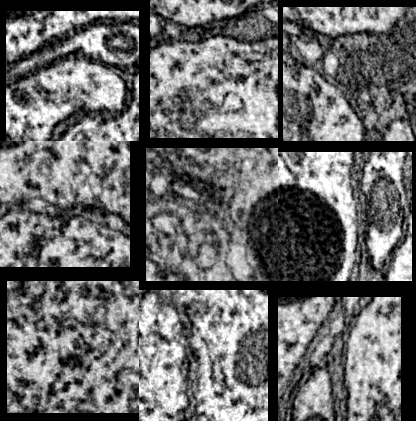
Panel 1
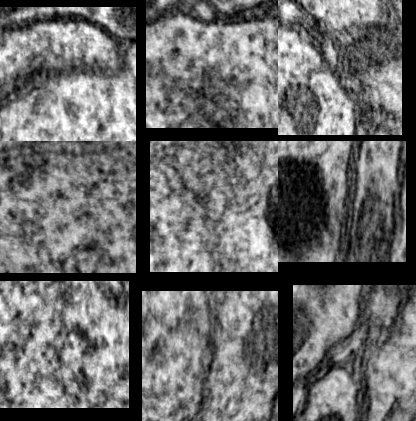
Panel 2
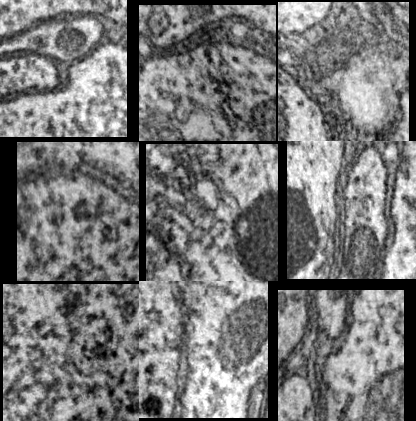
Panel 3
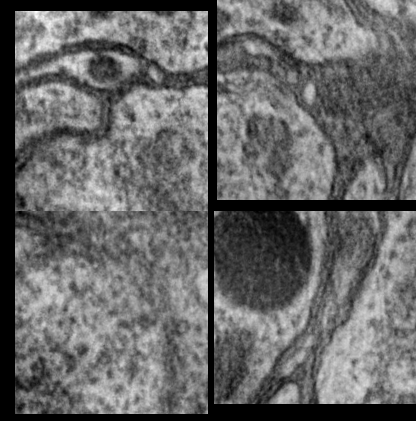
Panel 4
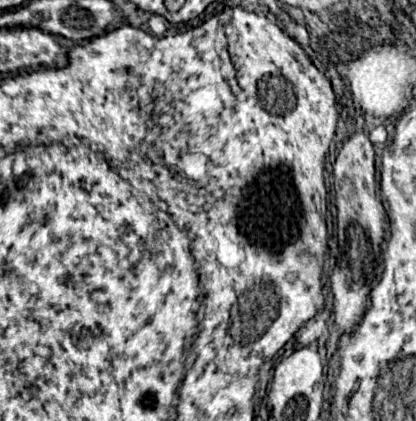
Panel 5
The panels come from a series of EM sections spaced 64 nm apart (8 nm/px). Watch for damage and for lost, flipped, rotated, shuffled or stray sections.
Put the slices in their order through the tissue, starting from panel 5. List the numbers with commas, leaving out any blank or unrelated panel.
5, 3, 2, 4, 1

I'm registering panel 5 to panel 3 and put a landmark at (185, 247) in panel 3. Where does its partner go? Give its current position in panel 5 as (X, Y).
(184, 223)

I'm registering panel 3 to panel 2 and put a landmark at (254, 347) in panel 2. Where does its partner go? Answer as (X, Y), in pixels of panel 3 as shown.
(224, 351)

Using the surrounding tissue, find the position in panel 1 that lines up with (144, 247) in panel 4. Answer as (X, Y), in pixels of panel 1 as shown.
(175, 230)

